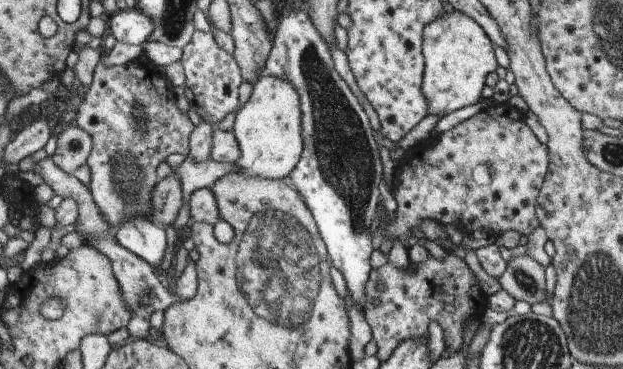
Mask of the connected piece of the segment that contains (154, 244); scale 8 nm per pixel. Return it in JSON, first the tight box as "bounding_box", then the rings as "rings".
{"bounding_box":[115,216,167,268],"rings":[[[133,216],[131,220],[125,220],[115,230],[115,240],[123,248],[131,250],[145,262],[149,262],[154,268],[161,266],[167,248],[167,236],[165,229],[149,217]]]}

